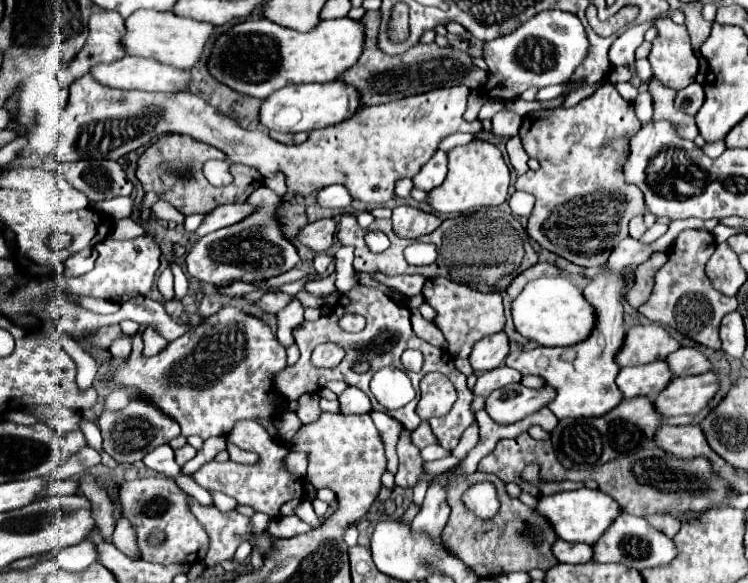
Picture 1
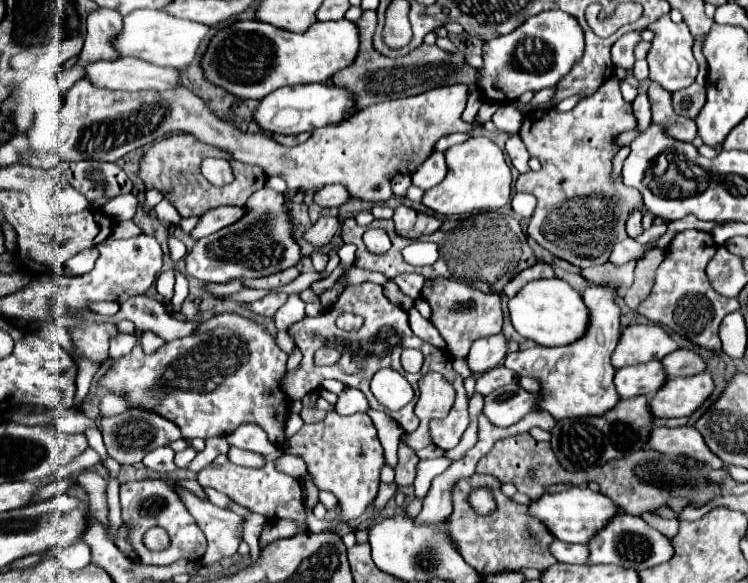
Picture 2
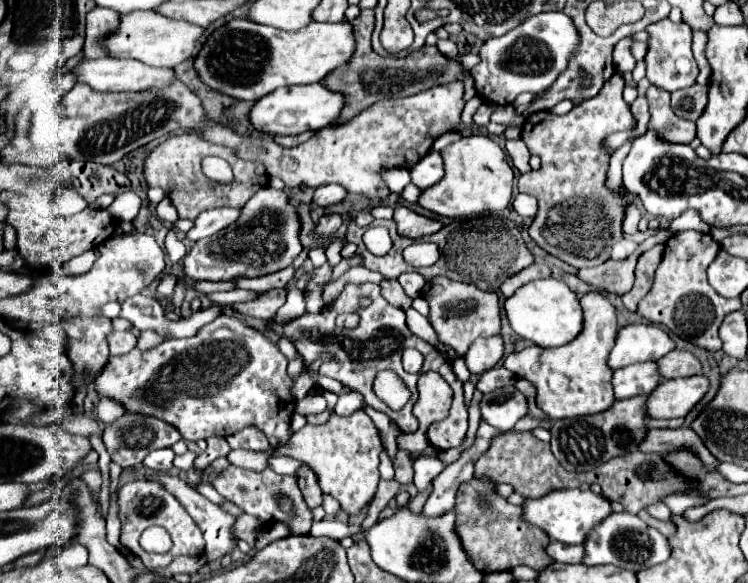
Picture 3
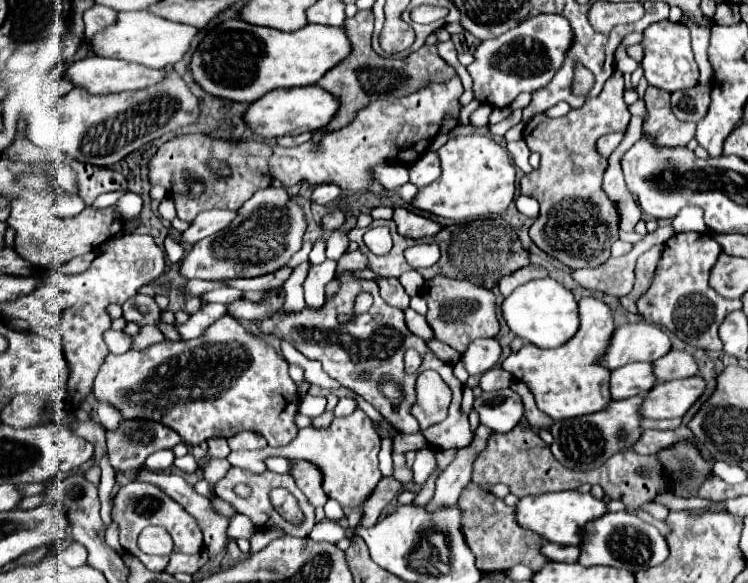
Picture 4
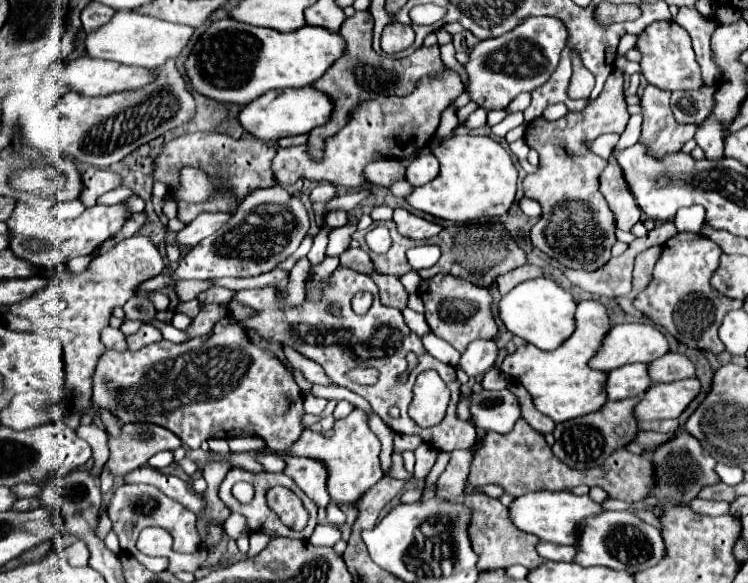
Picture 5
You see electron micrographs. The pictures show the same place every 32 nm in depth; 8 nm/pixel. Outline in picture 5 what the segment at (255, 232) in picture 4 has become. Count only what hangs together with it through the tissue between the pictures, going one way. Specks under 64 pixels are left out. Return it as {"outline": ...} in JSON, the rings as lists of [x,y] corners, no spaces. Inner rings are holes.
{"outline":[[[276,184],[270,188],[252,190],[244,200],[240,200],[238,208],[220,230],[216,230],[210,238],[204,238],[180,260],[180,266],[172,272],[172,276],[160,274],[156,278],[150,278],[140,284],[136,292],[158,292],[172,280],[214,280],[222,276],[248,278],[270,272],[280,260],[294,254],[302,238],[308,234],[308,228],[310,216],[306,206],[300,198],[286,192],[284,186]]]}

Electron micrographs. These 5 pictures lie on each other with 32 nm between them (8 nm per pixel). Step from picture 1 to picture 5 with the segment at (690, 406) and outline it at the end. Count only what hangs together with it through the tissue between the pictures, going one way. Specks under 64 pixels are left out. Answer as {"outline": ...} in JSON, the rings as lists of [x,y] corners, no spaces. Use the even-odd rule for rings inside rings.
{"outline":[[[696,378],[678,380],[670,384],[652,384],[632,412],[638,422],[642,420],[664,420],[678,418],[684,408],[694,400],[700,390]]]}

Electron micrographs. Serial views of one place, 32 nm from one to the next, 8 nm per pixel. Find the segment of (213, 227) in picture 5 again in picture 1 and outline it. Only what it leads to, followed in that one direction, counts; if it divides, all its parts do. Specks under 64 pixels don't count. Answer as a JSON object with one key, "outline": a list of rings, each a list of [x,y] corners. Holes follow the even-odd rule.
{"outline":[[[246,202],[244,204],[226,204],[226,206],[220,206],[220,208],[214,208],[212,212],[206,214],[206,218],[202,220],[202,224],[198,226],[198,230],[194,234],[198,238],[202,238],[210,232],[224,228],[224,226],[232,226],[232,224],[240,222],[244,216],[248,216],[252,212],[254,212],[254,206],[248,206]]]}

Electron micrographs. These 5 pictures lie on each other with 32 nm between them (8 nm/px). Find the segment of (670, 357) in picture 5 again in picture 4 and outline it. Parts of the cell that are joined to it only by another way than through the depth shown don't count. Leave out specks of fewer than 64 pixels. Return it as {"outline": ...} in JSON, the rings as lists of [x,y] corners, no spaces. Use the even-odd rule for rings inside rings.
{"outline":[[[670,350],[656,362],[652,362],[652,374],[658,382],[678,380],[678,378],[690,378],[698,374],[696,360],[682,350]]]}

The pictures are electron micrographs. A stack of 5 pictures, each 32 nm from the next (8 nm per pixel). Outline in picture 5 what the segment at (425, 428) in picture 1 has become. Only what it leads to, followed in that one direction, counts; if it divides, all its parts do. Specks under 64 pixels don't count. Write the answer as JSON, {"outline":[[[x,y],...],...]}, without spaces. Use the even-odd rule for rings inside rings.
{"outline":[[[395,434],[393,451],[402,453],[406,450],[414,451],[423,441],[419,436]]]}

